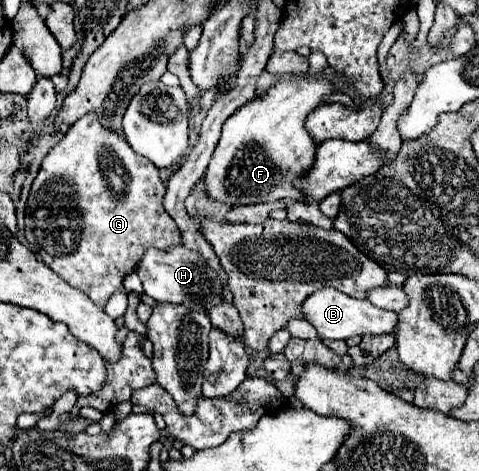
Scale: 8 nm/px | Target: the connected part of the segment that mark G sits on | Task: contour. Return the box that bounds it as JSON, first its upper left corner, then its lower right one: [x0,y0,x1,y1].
[26,113,182,307]

